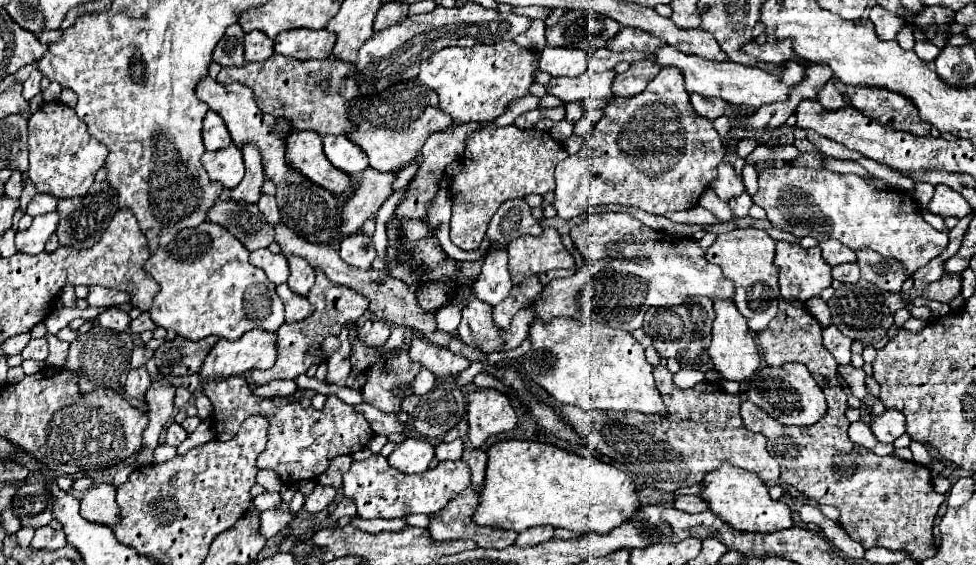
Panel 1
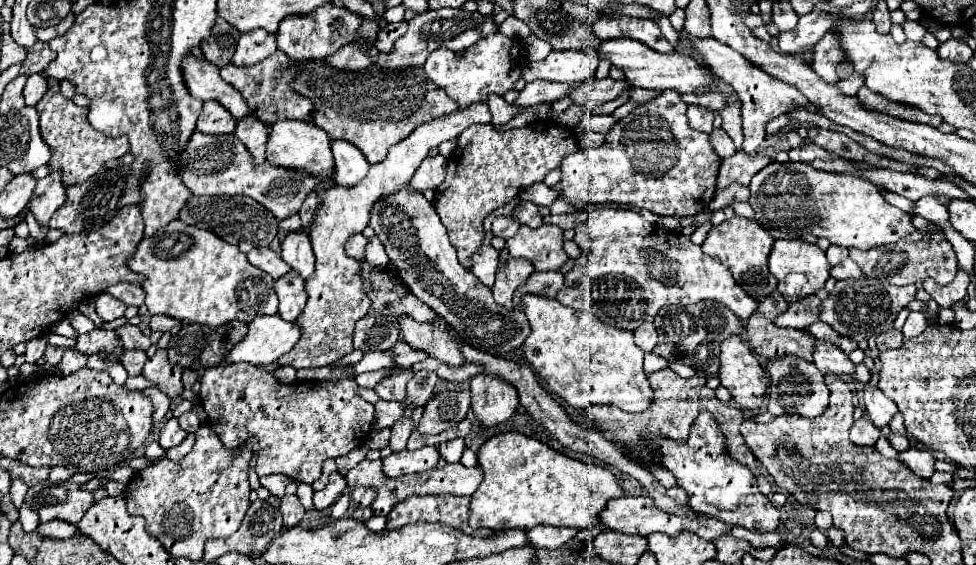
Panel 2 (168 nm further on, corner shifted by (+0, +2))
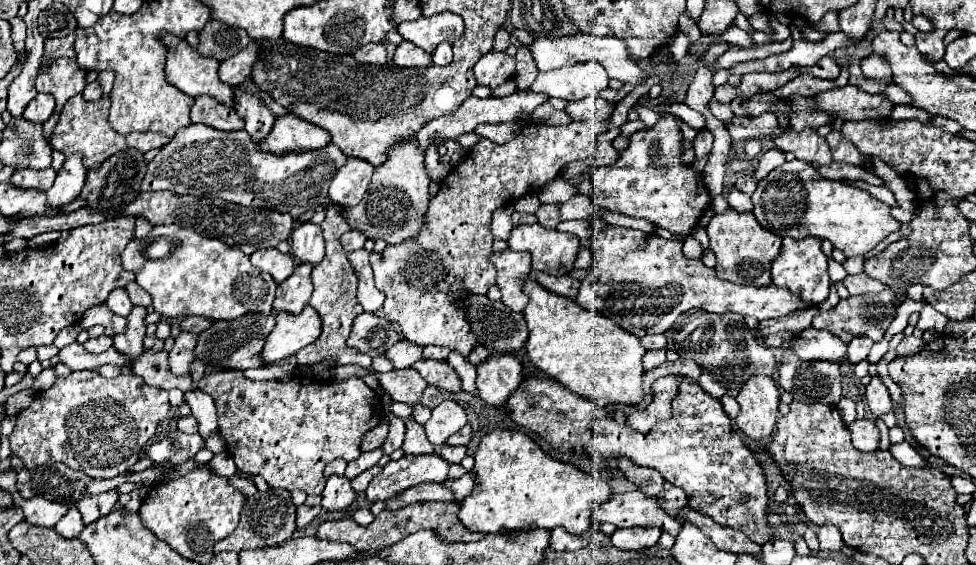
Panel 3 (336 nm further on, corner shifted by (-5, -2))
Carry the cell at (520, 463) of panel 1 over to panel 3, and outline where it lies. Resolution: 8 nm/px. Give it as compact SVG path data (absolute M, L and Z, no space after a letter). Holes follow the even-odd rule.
M495 429L481 439L475 453L475 473L475 491L461 501L459 519L467 529L481 533L565 527L571 535L583 535L591 525L593 511L613 495L607 481L555 461L533 439L507 429Z

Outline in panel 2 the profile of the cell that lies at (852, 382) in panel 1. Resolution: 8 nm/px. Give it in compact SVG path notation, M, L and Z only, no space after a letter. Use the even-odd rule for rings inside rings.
M816 341L812 357L814 357L816 367L822 373L834 373L834 375L852 375L854 373L854 363L848 359L846 353L842 353L830 341Z

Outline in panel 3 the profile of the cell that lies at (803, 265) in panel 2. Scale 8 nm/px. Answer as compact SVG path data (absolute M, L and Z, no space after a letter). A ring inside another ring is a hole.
M783 237L781 255L771 265L773 265L771 267L773 285L787 287L791 291L791 295L801 297L805 303L811 303L811 305L819 305L821 301L827 299L831 281L827 275L827 257L821 251L821 241L817 237L807 237L803 241Z

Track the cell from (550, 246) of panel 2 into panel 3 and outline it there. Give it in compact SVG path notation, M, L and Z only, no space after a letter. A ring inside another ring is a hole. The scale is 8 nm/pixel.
M539 223L513 227L509 237L513 251L529 251L533 257L533 269L549 275L567 275L580 249L580 240L571 233L559 233L545 229Z

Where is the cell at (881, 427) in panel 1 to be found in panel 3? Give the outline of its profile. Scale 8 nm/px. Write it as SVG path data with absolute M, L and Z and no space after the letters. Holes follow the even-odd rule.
M879 375L871 377L871 383L867 385L865 397L867 397L869 409L871 409L871 413L873 413L875 417L893 411L893 401L891 401L891 397L889 397L889 389L885 387L885 383L881 381Z

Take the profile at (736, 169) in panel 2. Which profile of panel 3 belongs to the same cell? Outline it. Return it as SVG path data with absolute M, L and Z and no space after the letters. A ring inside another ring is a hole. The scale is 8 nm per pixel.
M771 149L771 151L767 151L767 153L761 155L759 165L757 165L757 169L753 171L753 177L755 177L757 181L761 181L761 179L767 177L775 167L781 167L783 163L785 163L785 153L779 151L779 149Z

